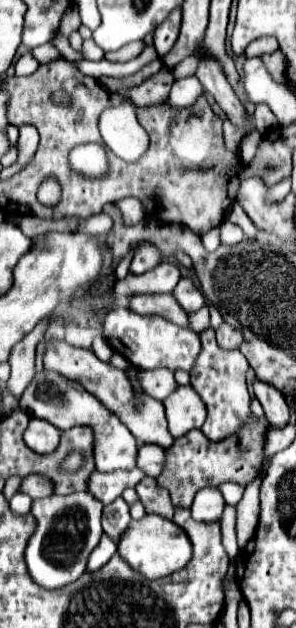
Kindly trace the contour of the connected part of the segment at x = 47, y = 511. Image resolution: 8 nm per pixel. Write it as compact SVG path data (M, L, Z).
M89 490L71 492L71 494L53 494L47 498L33 500L31 514L37 520L37 528L29 538L25 560L31 578L39 586L47 590L57 590L75 582L85 572L87 556L97 546L103 534L101 510L103 510L103 502L97 500Z

